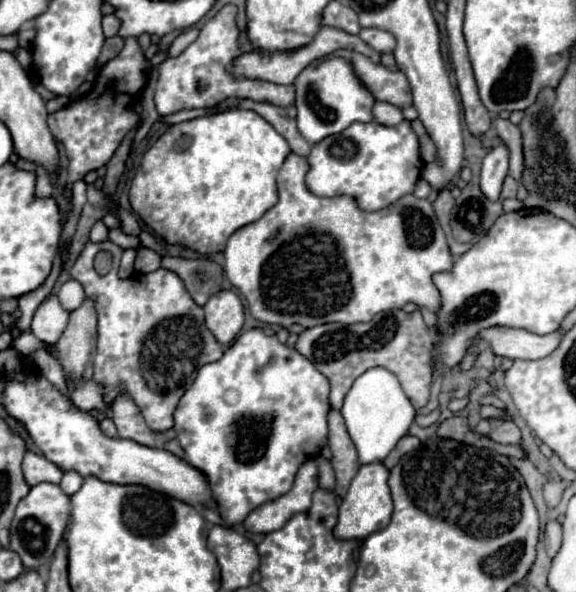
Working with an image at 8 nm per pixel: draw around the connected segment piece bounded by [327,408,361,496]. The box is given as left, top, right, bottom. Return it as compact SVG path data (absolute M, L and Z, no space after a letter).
M335 408L329 410L327 424L329 424L327 444L329 444L331 454L333 454L331 464L333 464L335 478L337 478L335 494L345 496L353 476L361 468L361 462L357 458L357 450L355 450L349 434L347 434L347 428L345 428L345 422L343 422L343 416L339 410L335 410Z

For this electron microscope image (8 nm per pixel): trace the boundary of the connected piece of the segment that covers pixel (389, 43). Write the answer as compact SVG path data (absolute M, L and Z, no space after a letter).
M361 28L359 38L363 38L363 42L373 46L377 52L393 52L397 44L395 36L381 28Z

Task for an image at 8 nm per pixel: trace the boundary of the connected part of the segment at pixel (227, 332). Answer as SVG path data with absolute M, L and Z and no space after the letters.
M221 290L209 298L203 310L205 326L211 330L215 340L223 346L231 344L245 322L245 312L239 296L231 290Z

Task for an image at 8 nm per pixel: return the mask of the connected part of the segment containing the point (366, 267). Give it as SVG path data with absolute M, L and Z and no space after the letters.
M289 154L277 176L279 202L257 222L231 234L223 252L225 276L245 296L251 316L281 328L289 328L291 324L313 328L327 322L369 322L375 314L403 308L407 302L415 302L417 306L435 312L439 308L439 292L435 290L431 276L449 270L453 260L431 202L405 194L383 210L359 210L357 200L351 196L319 198L311 194L305 186L307 170L307 158Z

